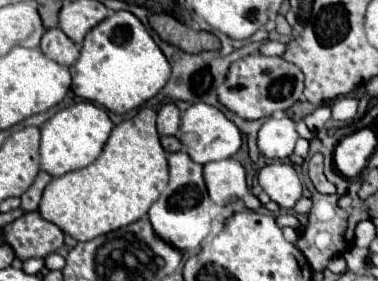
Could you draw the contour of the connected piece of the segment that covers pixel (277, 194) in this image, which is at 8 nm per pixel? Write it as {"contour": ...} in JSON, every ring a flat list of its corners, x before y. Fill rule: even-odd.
{"contour":[[273,162,263,166,259,172,259,184,281,208,293,208,295,202,301,198,303,190,295,168,285,162]]}

